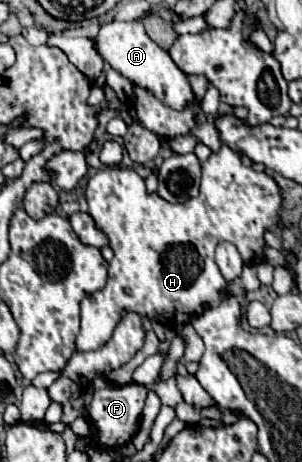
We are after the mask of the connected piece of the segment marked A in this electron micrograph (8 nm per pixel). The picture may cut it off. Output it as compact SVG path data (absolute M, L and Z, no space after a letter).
M108 21L100 25L92 41L94 41L94 49L102 55L102 59L112 69L128 77L134 85L148 89L164 105L172 109L186 109L188 105L198 105L186 73L172 61L168 51L164 51L148 37L142 21Z

